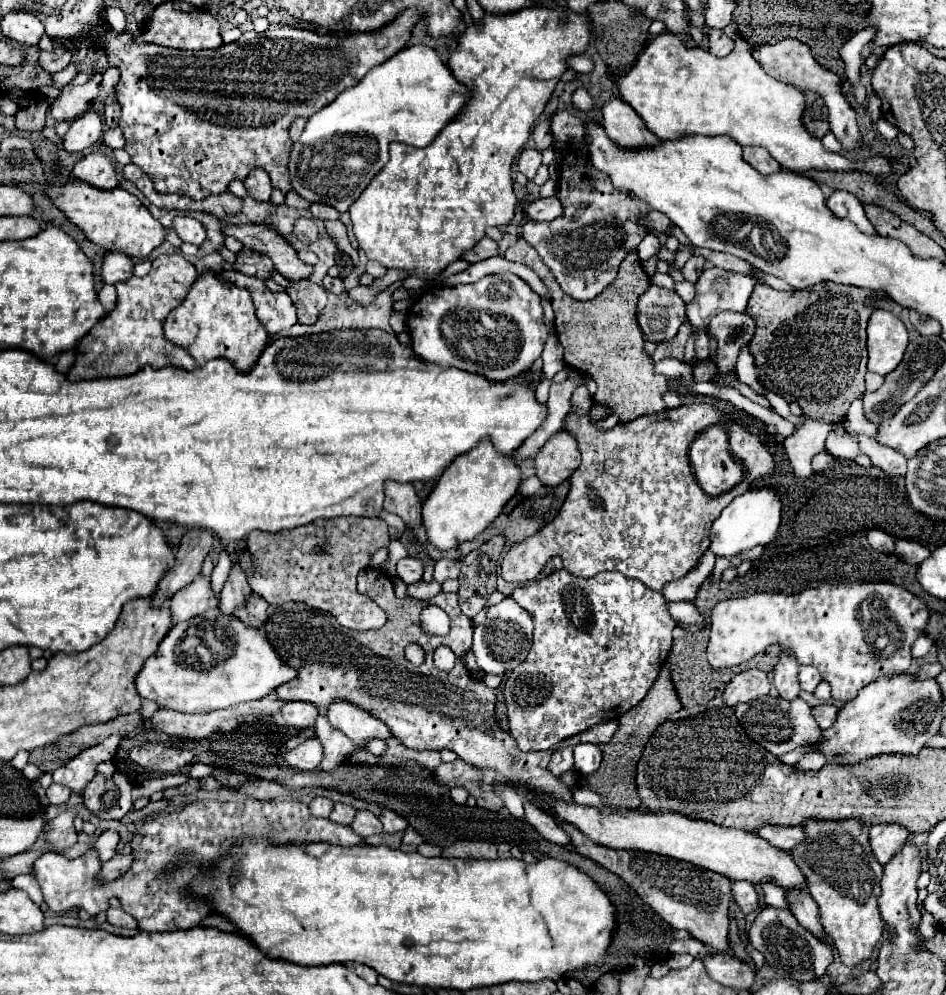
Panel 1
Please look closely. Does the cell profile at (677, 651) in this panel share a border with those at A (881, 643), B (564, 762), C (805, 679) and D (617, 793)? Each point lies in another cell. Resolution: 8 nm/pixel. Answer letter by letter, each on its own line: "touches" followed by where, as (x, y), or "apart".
A: touches (716, 667)
B: apart
C: apart
D: touches (673, 686)

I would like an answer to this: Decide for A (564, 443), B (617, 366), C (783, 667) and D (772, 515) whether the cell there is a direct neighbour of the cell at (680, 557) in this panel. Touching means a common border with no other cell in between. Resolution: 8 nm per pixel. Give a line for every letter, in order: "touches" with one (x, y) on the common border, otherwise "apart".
A: touches (579, 451)
B: touches (642, 415)
C: apart
D: touches (721, 512)

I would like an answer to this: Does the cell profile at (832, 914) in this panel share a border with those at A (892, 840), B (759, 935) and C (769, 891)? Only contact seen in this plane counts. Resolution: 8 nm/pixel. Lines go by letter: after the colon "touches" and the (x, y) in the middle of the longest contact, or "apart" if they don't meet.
A: touches (871, 850)
B: touches (805, 927)
C: touches (787, 899)

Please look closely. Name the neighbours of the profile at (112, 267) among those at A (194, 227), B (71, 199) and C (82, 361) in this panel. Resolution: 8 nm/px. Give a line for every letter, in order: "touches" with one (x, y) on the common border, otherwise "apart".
A: apart
B: touches (120, 251)
C: touches (124, 281)

